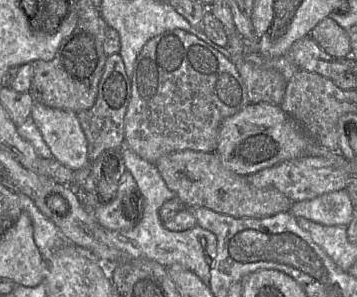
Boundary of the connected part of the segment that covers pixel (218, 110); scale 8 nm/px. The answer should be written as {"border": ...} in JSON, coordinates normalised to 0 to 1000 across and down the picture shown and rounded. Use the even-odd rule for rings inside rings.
{"border":[[[510,98],[471,101],[401,155],[375,212],[367,279],[367,330],[347,394],[350,488],[426,552],[448,529],[499,508],[602,515],[622,411],[703,347],[655,212]]]}

